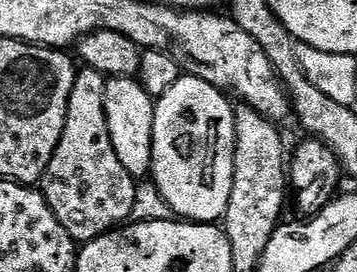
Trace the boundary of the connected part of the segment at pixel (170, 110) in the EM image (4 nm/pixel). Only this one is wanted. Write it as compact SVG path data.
M183 75L179 81L172 83L162 97L157 98L154 107L154 130L152 131L152 167L149 176L154 177L154 185L160 196L166 200L171 214L195 223L218 223L225 218L228 199L232 195L232 175L234 174L234 115L235 108L230 107L231 98L223 90L216 88L212 83L204 83L204 79Z

